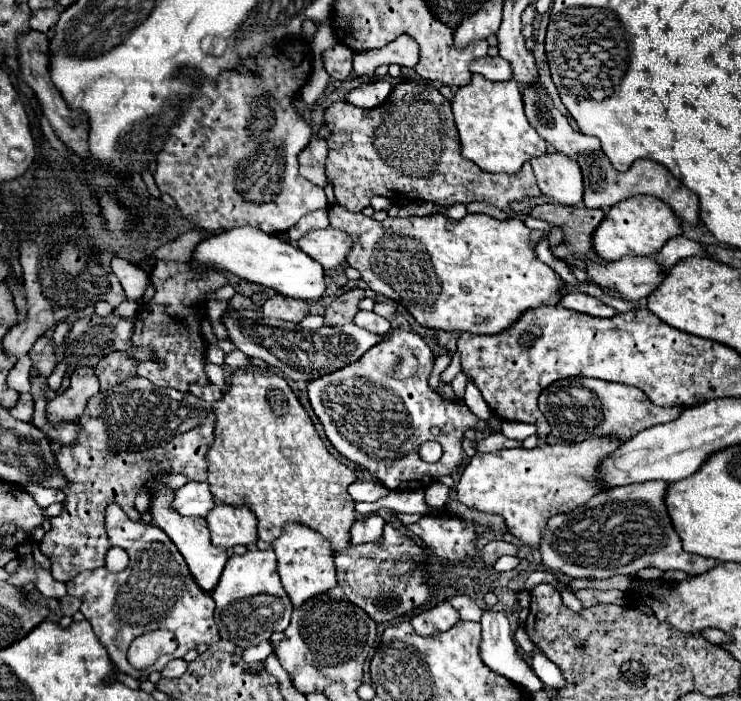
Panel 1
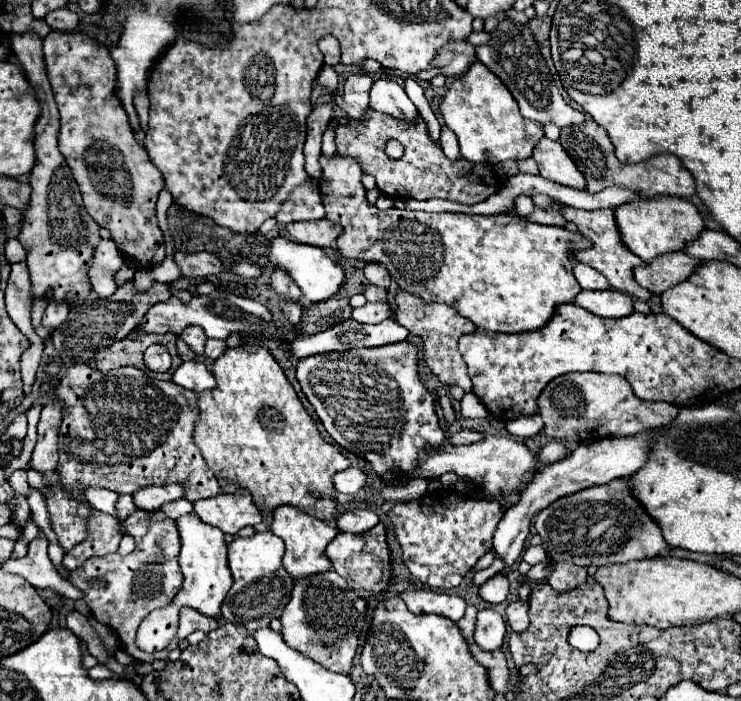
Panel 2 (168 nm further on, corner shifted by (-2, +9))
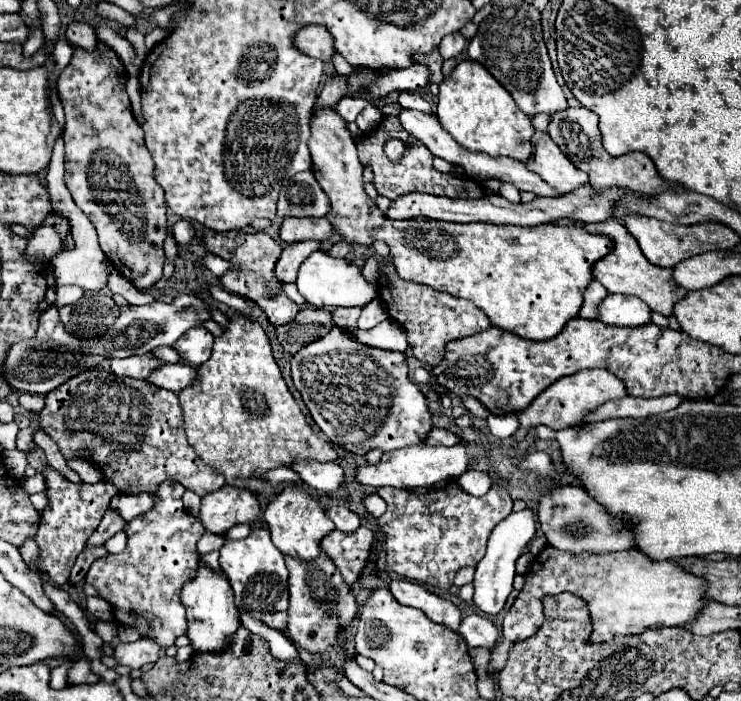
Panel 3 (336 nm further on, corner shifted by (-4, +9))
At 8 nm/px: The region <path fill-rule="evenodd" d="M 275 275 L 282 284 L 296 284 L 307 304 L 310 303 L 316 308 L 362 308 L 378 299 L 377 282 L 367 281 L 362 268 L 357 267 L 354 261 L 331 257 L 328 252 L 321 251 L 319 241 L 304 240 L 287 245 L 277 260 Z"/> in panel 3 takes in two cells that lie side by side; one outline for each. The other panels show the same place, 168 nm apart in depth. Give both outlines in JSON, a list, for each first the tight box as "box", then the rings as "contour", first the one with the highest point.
[{"box":[275,240,321,284],"contour":[[[304,240],[298,243],[290,243],[282,249],[279,260],[275,266],[275,275],[282,284],[296,284],[298,271],[314,251],[321,250],[321,242]]]},{"box":[296,251,378,308],"contour":[[[314,251],[312,255],[301,264],[296,279],[296,287],[299,293],[307,301],[307,304],[316,308],[335,307],[365,307],[371,301],[378,299],[377,282],[367,281],[363,276],[362,268],[357,267],[354,261],[345,258],[331,257],[328,252]]]}]

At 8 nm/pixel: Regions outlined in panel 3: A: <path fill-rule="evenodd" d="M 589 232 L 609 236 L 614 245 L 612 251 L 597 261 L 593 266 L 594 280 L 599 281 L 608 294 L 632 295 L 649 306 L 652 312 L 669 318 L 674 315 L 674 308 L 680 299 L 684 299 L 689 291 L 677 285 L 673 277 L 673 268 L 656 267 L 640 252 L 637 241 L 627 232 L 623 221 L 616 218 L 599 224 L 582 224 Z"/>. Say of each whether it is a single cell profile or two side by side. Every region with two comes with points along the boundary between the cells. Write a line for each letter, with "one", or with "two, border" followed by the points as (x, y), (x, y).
A: one

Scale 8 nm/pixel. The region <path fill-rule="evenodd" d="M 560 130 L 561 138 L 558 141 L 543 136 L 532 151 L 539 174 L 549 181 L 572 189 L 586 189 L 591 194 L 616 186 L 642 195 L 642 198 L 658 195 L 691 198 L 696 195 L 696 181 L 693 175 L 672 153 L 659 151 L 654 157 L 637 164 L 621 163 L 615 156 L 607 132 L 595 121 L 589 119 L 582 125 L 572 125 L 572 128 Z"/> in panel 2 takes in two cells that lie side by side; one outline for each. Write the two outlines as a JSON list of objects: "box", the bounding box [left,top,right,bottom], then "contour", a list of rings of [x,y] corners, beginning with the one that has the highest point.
[{"box":[558,119,696,198],"contour":[[[589,119],[582,125],[572,125],[572,128],[560,130],[561,138],[558,141],[585,177],[586,191],[591,194],[616,186],[642,195],[642,198],[653,198],[658,195],[691,198],[696,195],[696,181],[693,175],[672,153],[659,151],[654,157],[637,164],[621,163],[615,156],[615,150],[607,132],[595,121]]]},{"box":[532,136,586,189],"contour":[[[543,136],[532,151],[539,174],[549,181],[572,189],[586,189],[586,180],[559,141]]]}]

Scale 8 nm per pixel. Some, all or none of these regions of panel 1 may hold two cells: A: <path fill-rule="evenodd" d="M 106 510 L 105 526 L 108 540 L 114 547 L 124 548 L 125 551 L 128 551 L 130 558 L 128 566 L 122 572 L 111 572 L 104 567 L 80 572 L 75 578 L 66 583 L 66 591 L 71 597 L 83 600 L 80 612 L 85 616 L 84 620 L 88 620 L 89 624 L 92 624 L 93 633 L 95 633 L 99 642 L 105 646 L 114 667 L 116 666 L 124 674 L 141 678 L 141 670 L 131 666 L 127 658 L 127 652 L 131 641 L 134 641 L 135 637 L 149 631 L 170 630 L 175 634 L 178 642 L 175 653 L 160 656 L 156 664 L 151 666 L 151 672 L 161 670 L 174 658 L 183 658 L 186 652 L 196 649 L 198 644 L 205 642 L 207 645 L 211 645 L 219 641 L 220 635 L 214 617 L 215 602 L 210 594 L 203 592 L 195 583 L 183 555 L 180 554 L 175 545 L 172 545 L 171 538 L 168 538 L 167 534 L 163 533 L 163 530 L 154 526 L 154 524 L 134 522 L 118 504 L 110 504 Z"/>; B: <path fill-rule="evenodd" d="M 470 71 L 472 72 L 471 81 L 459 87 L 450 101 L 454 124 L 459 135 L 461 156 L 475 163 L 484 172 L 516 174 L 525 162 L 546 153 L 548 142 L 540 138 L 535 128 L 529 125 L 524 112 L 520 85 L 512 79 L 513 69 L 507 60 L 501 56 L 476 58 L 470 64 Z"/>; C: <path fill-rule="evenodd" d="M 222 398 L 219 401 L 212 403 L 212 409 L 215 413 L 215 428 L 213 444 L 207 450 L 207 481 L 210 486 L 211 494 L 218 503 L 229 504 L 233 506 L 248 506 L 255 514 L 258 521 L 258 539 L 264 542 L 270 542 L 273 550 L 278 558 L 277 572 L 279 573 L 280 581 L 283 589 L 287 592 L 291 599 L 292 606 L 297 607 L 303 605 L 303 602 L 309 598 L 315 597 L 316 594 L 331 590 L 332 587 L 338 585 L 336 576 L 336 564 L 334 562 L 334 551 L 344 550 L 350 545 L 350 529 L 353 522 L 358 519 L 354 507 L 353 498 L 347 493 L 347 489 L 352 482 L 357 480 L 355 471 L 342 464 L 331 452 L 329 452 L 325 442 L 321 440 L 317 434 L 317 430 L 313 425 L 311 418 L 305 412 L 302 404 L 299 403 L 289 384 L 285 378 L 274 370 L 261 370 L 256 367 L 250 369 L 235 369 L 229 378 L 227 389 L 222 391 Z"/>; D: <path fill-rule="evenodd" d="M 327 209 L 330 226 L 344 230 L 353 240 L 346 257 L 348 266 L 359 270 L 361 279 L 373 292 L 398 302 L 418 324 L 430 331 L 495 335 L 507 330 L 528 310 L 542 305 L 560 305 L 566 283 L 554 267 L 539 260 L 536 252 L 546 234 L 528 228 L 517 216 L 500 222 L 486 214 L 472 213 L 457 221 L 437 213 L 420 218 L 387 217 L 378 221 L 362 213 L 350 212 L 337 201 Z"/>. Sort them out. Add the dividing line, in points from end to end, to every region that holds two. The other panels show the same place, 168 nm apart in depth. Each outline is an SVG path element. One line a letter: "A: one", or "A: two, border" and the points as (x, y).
A: one
B: two, border (472, 73), (475, 72), (493, 80), (511, 79)
C: two, border (270, 542), (281, 533), (286, 522), (295, 521), (306, 524), (320, 533), (334, 550)
D: one

